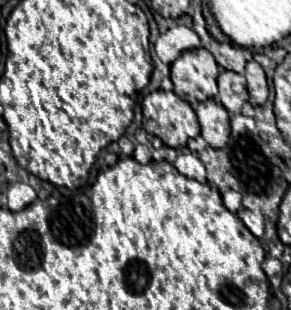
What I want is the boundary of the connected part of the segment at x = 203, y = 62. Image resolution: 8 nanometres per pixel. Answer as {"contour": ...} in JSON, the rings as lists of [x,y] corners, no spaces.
{"contour":[[[199,47],[185,51],[171,65],[173,91],[187,103],[199,103],[217,95],[217,75],[219,65],[215,57]]]}

